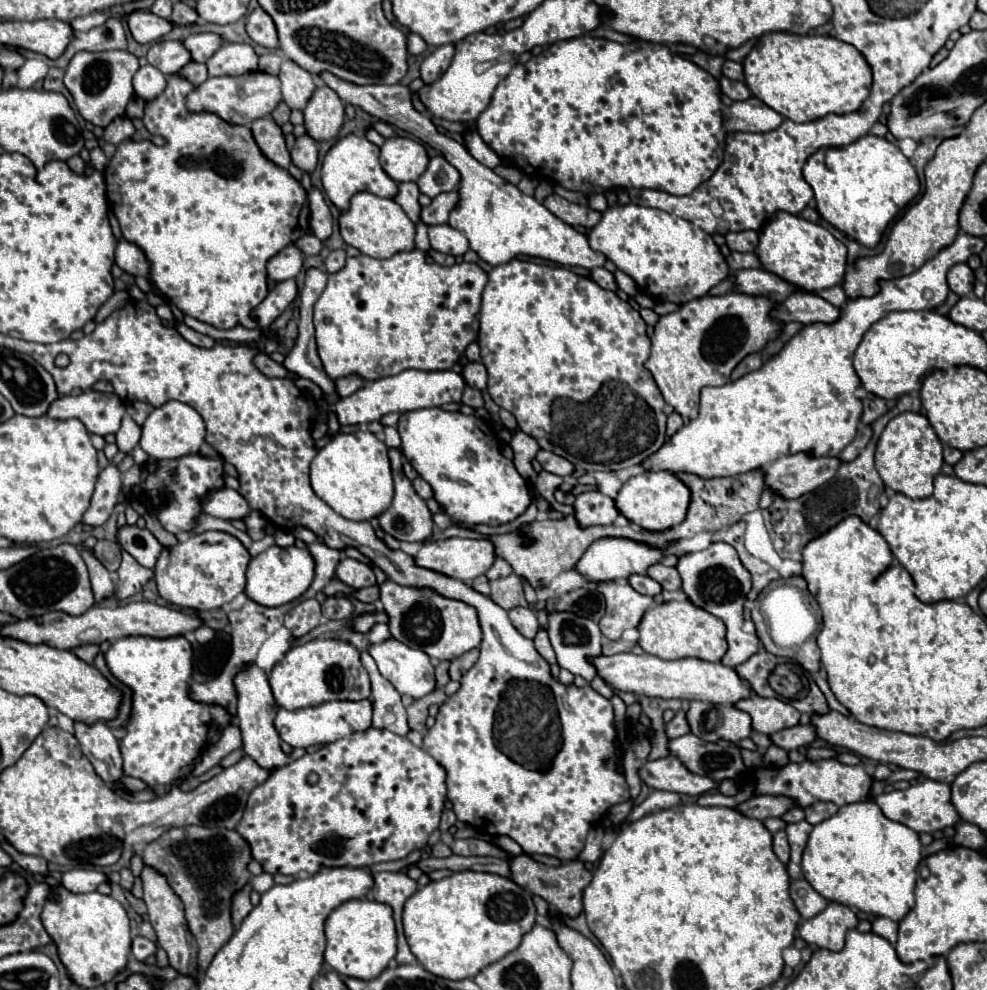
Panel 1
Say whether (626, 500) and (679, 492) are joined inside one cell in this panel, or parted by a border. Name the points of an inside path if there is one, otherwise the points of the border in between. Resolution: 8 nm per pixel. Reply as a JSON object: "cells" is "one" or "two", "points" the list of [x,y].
{"cells":"one","points":[[634,511]]}

